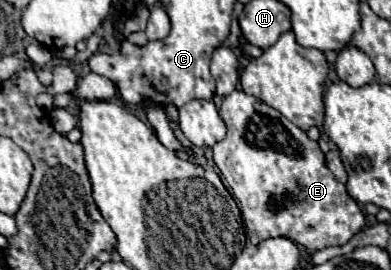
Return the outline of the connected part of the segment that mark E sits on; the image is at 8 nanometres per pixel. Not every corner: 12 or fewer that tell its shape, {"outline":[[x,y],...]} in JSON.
{"outline":[[244,91],[212,147],[254,245],[348,243],[366,216],[318,143]]}

